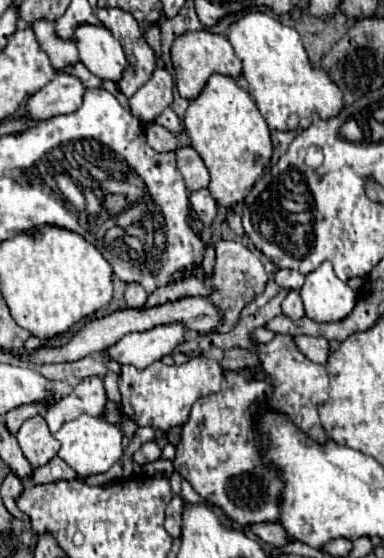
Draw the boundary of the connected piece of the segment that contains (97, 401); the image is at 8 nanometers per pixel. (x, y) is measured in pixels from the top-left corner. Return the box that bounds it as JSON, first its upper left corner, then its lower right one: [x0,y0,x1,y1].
[43,376,109,434]

